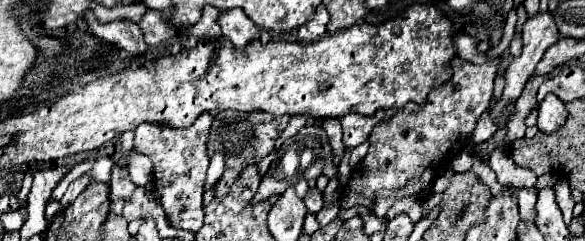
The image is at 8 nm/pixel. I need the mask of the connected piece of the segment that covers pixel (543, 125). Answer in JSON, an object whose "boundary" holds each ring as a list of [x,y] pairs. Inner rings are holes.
{"boundary":[[[547,94],[545,100],[539,104],[539,118],[537,118],[539,130],[545,134],[555,132],[565,124],[565,118],[567,118],[565,104],[557,96]]]}

